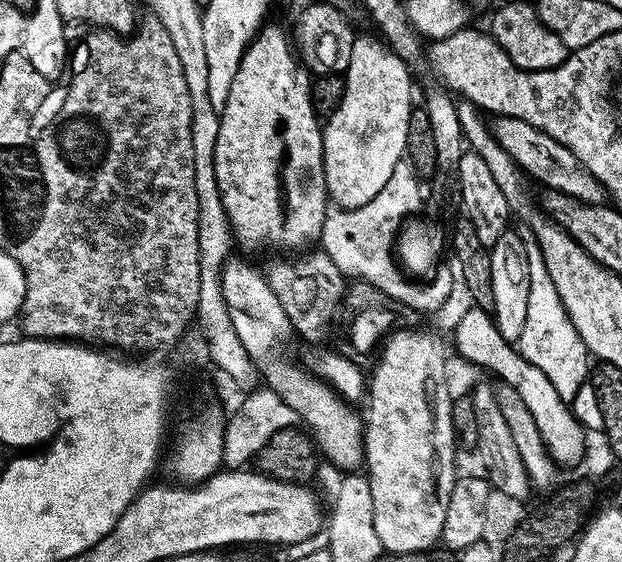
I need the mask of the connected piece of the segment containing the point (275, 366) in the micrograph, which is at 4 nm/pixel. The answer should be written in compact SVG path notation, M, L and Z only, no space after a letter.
M231 258L223 270L223 284L225 302L233 327L241 338L241 343L249 356L259 368L260 377L265 381L266 387L283 397L283 402L300 417L303 416L311 423L315 431L314 439L319 439L318 447L339 468L343 470L359 470L365 464L365 420L362 415L354 412L354 407L348 406L337 395L334 388L320 380L310 371L305 372L287 360L275 360L279 350L293 339L293 331L285 309L273 294L266 275L257 272L251 265L243 260Z

